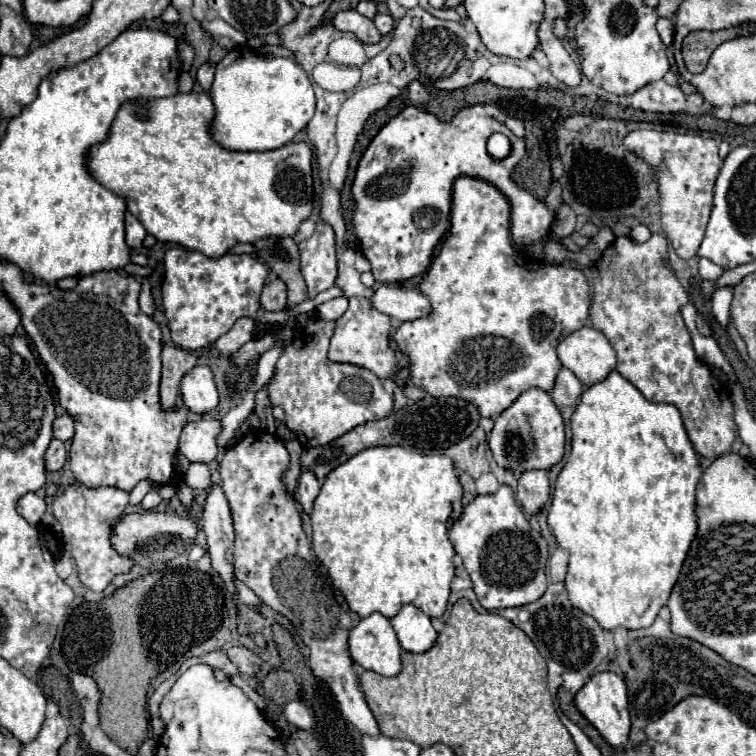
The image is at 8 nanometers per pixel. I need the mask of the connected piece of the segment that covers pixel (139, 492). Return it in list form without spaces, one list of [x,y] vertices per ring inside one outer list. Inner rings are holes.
[[[141,480],[141,482],[131,490],[131,504],[139,504],[149,490],[159,490],[159,488],[161,488],[159,484],[153,484],[153,482],[149,482],[149,480]]]

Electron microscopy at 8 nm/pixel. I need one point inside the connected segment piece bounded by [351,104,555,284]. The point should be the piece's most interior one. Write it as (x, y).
(402, 189)

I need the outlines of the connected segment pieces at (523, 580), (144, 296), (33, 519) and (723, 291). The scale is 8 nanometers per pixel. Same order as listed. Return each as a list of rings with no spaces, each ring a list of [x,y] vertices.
[[[503,484],[495,494],[477,494],[463,506],[461,516],[449,528],[449,540],[471,576],[477,600],[487,610],[513,608],[535,602],[547,588],[545,566],[549,548],[541,532],[535,532],[515,502],[511,486]]]
[[[145,278],[141,284],[143,284],[143,288],[141,288],[141,296],[139,296],[139,306],[141,306],[141,310],[143,310],[149,318],[153,318],[155,304],[153,304],[153,298],[151,298],[151,286],[149,286],[149,280]]]
[[[27,492],[19,504],[17,504],[17,512],[33,526],[39,524],[43,512],[45,512],[45,500],[37,494],[37,492]]]
[[[721,286],[713,292],[713,298],[711,298],[711,310],[713,310],[713,316],[717,318],[717,322],[721,326],[727,326],[729,322],[729,304],[731,304],[731,298],[733,298],[733,288],[731,286]]]

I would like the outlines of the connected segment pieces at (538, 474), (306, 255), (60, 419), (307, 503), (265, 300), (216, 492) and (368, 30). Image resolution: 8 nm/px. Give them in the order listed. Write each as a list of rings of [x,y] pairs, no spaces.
[[[527,470],[519,476],[517,498],[527,514],[539,512],[539,508],[549,500],[549,480],[545,470]]]
[[[319,222],[309,240],[299,242],[301,250],[301,272],[305,276],[309,296],[331,288],[337,276],[335,258],[335,234],[329,224]]]
[[[63,414],[63,416],[57,416],[53,420],[53,436],[59,438],[61,442],[71,440],[71,436],[73,436],[73,420],[71,420],[71,416]]]
[[[301,470],[301,478],[299,478],[299,486],[297,486],[297,498],[299,498],[299,504],[303,506],[303,510],[307,514],[311,514],[313,500],[319,496],[319,490],[321,490],[321,484],[315,478],[315,474],[311,470]]]
[[[275,278],[273,282],[267,282],[265,288],[263,288],[263,294],[261,294],[261,306],[265,310],[283,310],[287,304],[287,288],[283,284],[283,280]]]
[[[219,484],[209,486],[207,500],[203,506],[201,530],[207,536],[207,552],[213,560],[213,568],[225,580],[227,590],[235,594],[233,578],[233,520],[227,498]]]
[[[357,10],[339,12],[333,18],[333,26],[339,32],[351,32],[351,34],[355,34],[363,44],[377,44],[377,42],[381,42],[381,34],[379,34],[375,22],[371,18],[359,14]]]

